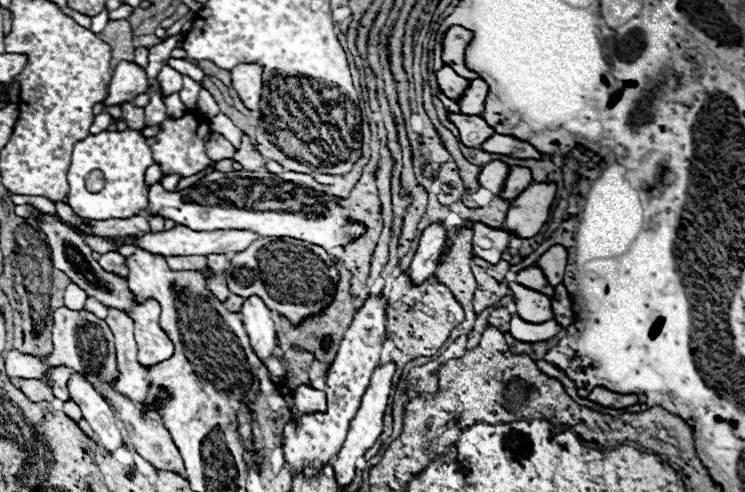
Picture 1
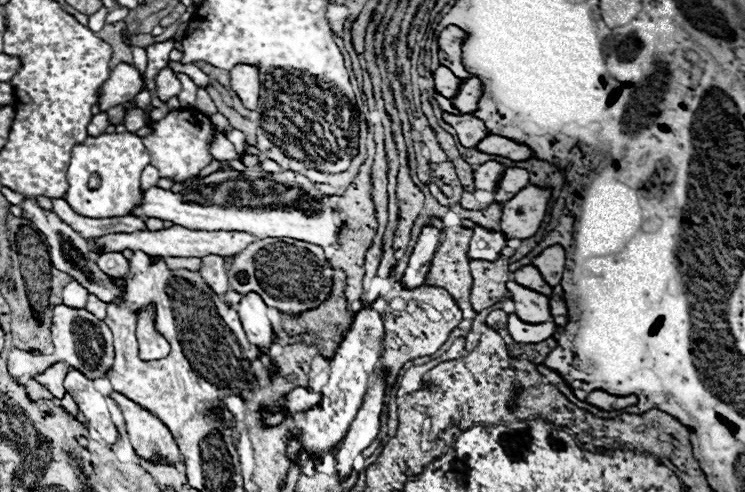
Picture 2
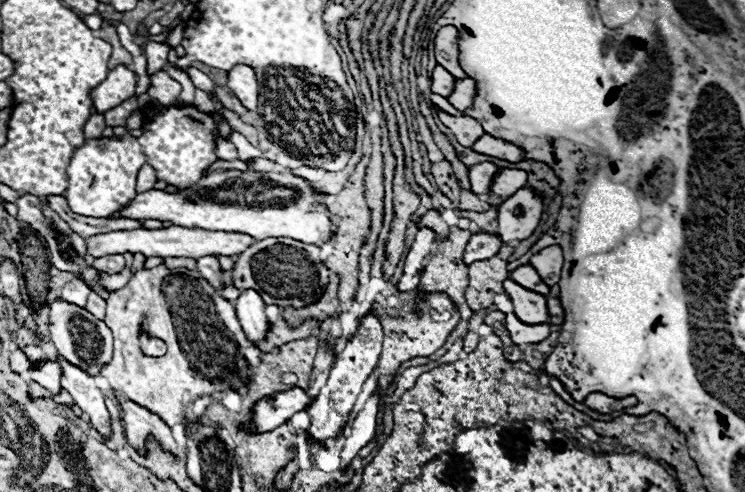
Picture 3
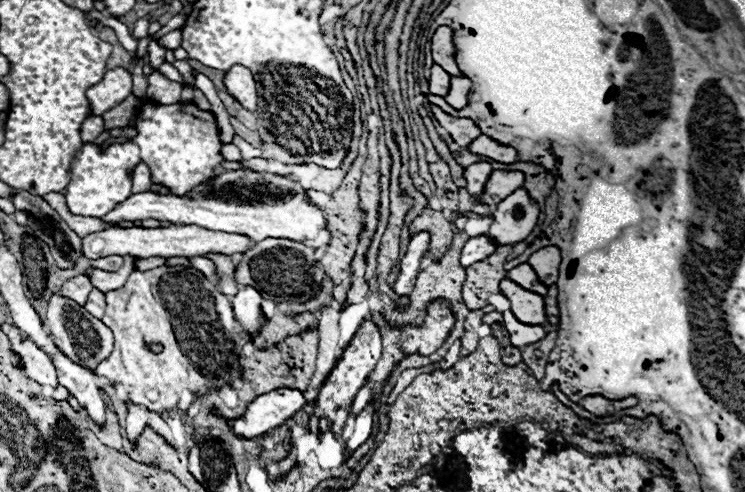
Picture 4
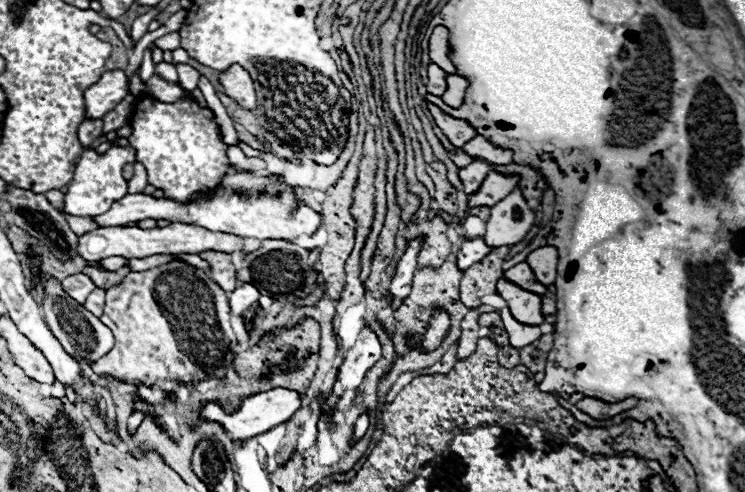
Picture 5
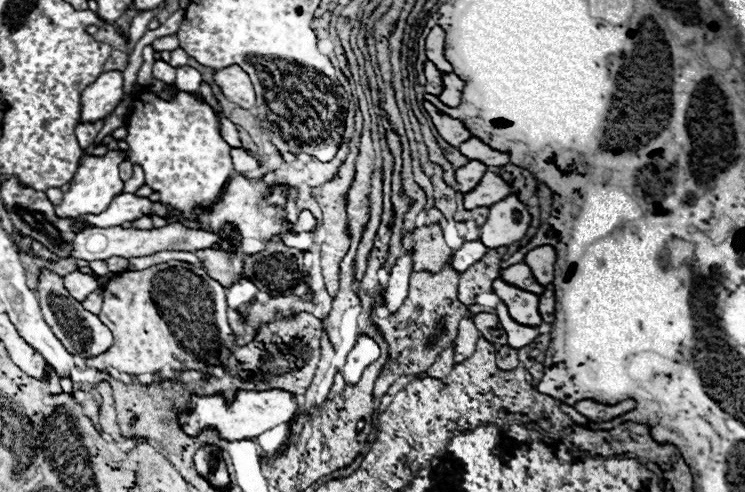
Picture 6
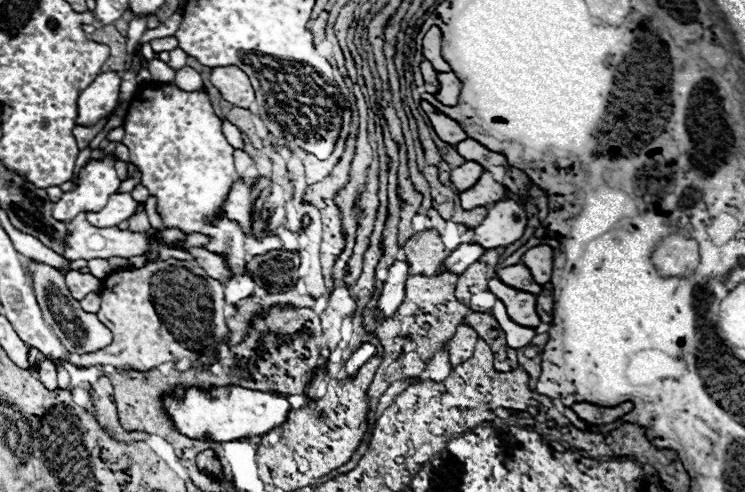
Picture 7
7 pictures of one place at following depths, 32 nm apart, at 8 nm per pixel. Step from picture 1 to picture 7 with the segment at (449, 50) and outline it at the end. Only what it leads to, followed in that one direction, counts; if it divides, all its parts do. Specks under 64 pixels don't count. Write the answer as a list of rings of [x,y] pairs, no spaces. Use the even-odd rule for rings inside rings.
[[[432,26],[424,34],[422,56],[432,64],[432,68],[436,68],[436,72],[450,72],[450,66],[444,62],[444,58],[440,54],[440,30],[436,26]]]

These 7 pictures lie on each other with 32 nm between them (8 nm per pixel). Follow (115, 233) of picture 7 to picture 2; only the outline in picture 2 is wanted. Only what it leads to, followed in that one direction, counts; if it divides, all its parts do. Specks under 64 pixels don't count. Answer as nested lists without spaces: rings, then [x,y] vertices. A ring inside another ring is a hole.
[[[172,226],[172,228],[162,228],[162,230],[138,230],[138,232],[120,232],[120,234],[106,234],[106,236],[98,236],[92,238],[90,242],[90,250],[94,254],[108,254],[108,252],[124,252],[126,248],[136,252],[142,250],[148,256],[192,256],[192,258],[202,258],[208,254],[218,254],[218,256],[232,256],[238,254],[242,250],[246,250],[246,246],[250,246],[256,240],[256,236],[248,236],[246,232],[204,232],[204,230],[190,230],[184,226]]]

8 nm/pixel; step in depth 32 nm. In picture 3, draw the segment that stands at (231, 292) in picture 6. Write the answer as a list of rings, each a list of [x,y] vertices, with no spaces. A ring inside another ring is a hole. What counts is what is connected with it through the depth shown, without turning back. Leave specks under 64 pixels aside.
[[[252,288],[242,290],[238,300],[234,302],[236,308],[236,316],[248,336],[250,342],[256,342],[260,338],[264,338],[266,328],[268,328],[268,318],[264,314],[264,302],[260,298],[260,294]]]

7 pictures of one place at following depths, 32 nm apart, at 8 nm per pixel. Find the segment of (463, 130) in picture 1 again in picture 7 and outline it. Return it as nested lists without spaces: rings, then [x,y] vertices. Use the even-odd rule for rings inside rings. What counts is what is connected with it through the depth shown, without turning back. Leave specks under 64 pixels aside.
[[[420,100],[420,108],[426,112],[432,128],[434,128],[434,132],[438,134],[440,140],[456,146],[460,140],[466,138],[466,134],[464,134],[462,128],[456,124],[456,120],[444,116],[440,110],[436,110],[436,108],[434,108],[432,104],[428,104],[426,100]]]

